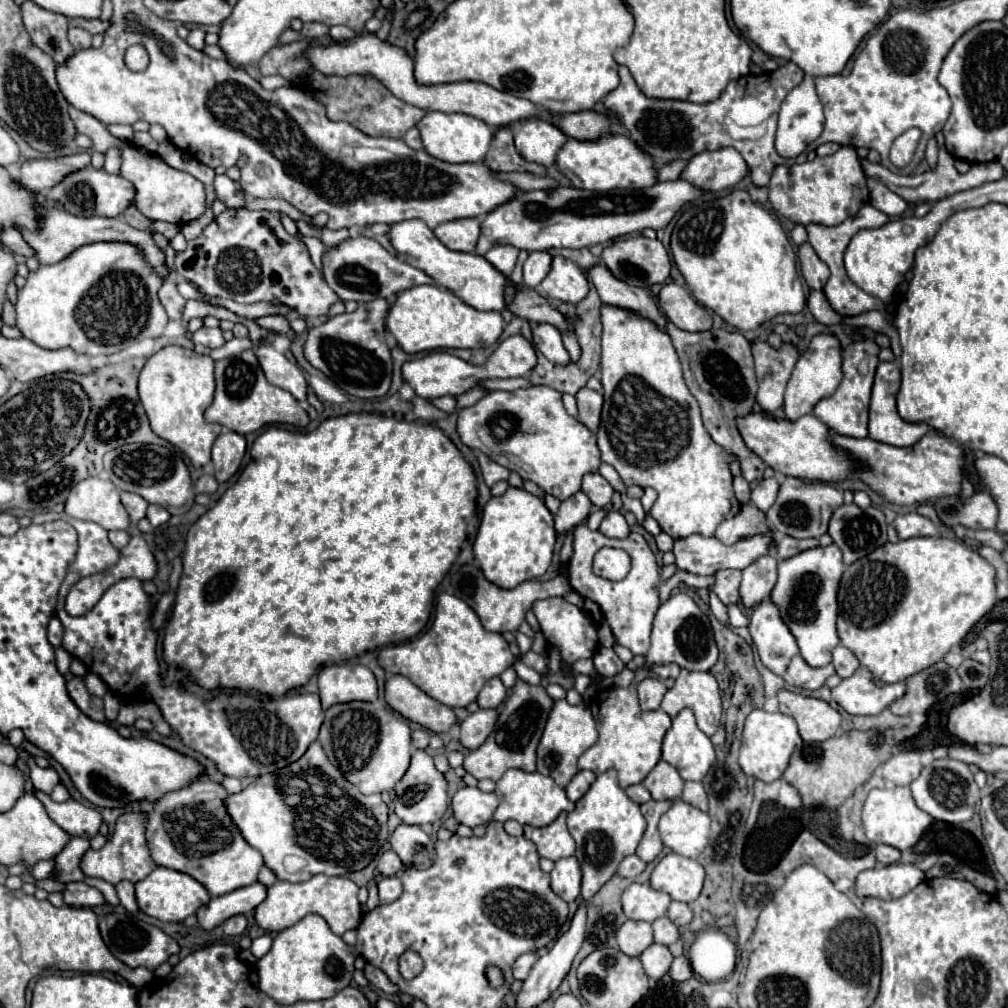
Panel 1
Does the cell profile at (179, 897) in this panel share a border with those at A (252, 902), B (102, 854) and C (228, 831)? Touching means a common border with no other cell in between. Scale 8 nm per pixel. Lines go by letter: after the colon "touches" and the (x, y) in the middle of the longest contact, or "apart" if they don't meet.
A: touches (202, 905)
B: touches (147, 875)
C: touches (188, 875)

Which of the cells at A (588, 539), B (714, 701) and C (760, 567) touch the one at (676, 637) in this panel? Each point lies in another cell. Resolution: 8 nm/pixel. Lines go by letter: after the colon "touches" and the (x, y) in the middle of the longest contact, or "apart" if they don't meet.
A: touches (651, 630)
B: touches (695, 670)
C: apart

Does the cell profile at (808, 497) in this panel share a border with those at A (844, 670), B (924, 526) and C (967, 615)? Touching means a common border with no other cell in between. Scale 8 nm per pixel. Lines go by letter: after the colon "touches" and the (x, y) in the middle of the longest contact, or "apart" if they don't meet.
A: apart
B: apart
C: apart

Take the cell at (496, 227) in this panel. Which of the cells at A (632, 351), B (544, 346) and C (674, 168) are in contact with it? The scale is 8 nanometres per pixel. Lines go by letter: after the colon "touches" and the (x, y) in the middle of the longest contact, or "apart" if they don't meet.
A: apart
B: apart
C: touches (670, 180)

